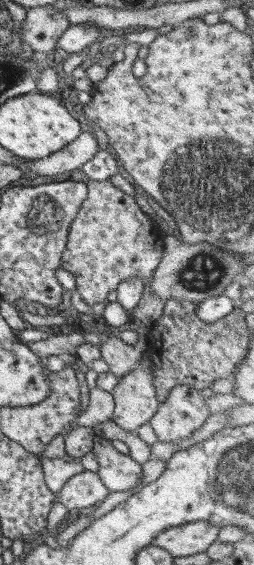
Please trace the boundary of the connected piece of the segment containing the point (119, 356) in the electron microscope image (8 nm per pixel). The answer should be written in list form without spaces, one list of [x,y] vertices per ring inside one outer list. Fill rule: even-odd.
[[[104,335],[101,337],[100,358],[107,364],[108,371],[118,379],[136,369],[142,354],[133,349],[133,345],[127,345],[117,335]]]

